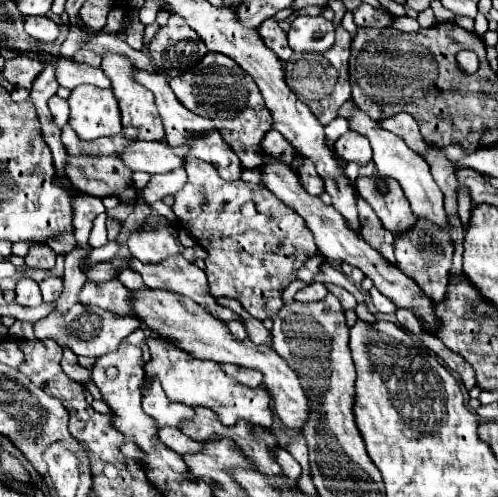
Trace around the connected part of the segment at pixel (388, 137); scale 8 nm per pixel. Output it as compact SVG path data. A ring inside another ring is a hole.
M355 107L355 109L351 111L349 127L369 139L369 143L371 143L371 147L373 147L373 163L375 163L375 167L377 167L377 173L379 173L379 175L385 175L385 177L389 177L389 179L395 179L395 181L401 185L405 197L407 197L409 203L411 203L411 211L413 211L419 219L431 221L431 223L435 223L439 229L445 229L445 227L447 227L447 213L445 213L445 209L443 209L443 193L441 193L439 185L433 181L427 161L425 161L419 153L415 153L413 149L409 149L401 137L397 137L397 135L391 133L391 131L381 129L379 123L373 121L373 119L371 119L365 111L361 111L359 107Z

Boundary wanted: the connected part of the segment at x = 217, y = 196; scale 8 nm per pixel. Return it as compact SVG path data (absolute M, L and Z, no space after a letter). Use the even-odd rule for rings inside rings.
M185 157L185 169L189 179L185 187L175 193L173 212L178 226L189 231L209 253L205 263L211 295L215 299L237 299L243 309L259 321L273 317L283 307L279 299L281 281L295 273L305 259L317 251L311 231L295 209L275 199L263 185L223 181L211 163L195 157ZM180 205L189 209L181 210Z

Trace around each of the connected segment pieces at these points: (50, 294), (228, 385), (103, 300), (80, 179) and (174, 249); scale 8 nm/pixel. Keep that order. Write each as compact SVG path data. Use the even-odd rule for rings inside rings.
M47 277L45 281L39 283L41 293L43 293L43 301L55 301L59 297L59 293L63 291L63 279L61 277Z
M158 337L147 339L150 349L151 361L149 361L149 375L157 375L163 383L165 395L175 403L187 403L187 405L203 405L217 413L219 421L225 427L235 425L237 421L247 421L251 427L271 427L273 423L273 411L271 411L271 397L267 395L265 387L245 387L225 375L215 361L201 361L193 359L179 347L175 347L170 341Z
M111 279L107 283L85 283L79 291L79 303L97 305L117 315L133 315L131 291L121 281Z
M67 155L65 175L87 195L119 195L121 201L133 201L135 189L131 187L131 171L117 157Z
M167 227L149 229L149 231L147 229L135 231L135 233L131 233L127 245L129 245L131 255L143 263L157 263L165 257L179 255L179 247L173 241Z

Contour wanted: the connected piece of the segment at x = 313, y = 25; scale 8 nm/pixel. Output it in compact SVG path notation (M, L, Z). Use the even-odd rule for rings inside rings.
M297 17L287 33L293 51L323 53L335 41L335 27L325 17Z

